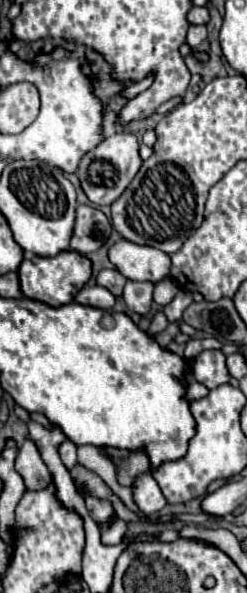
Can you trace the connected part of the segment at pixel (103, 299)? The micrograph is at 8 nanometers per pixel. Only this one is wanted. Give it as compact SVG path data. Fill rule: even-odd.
M84 286L80 294L76 294L76 302L94 306L94 308L102 308L102 310L112 310L116 298L112 292L108 292L102 286Z

